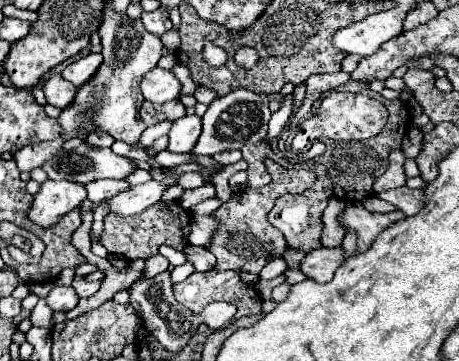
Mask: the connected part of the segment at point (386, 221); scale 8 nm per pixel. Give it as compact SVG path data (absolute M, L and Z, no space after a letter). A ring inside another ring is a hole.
M350 203L346 205L344 213L340 215L340 223L346 229L354 229L358 231L358 251L364 253L372 247L374 239L388 229L390 225L394 225L396 221L404 219L406 215L402 211L392 211L392 213L370 213L366 211L360 203Z

